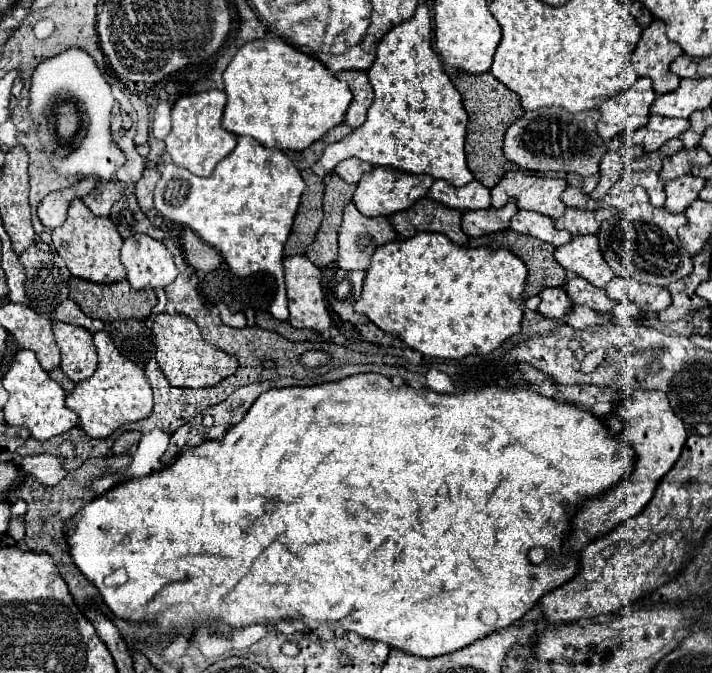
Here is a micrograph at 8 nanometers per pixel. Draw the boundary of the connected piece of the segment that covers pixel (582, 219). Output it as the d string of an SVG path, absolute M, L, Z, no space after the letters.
M568 208L566 214L554 222L554 226L558 230L568 230L572 236L584 236L584 234L596 234L600 222L596 218L596 212Z

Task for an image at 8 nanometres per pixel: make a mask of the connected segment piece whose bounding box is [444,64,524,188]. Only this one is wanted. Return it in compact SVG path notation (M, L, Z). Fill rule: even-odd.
M444 64L446 74L450 76L452 84L456 90L462 94L464 108L468 112L468 132L466 132L466 158L468 158L468 168L474 174L478 182L482 182L486 188L494 188L502 176L510 170L516 170L518 166L514 162L508 162L504 152L502 152L502 142L506 130L520 118L524 116L524 108L520 104L520 98L516 92L512 92L508 86L498 82L490 72L484 72L480 76L462 72L458 68L452 68Z

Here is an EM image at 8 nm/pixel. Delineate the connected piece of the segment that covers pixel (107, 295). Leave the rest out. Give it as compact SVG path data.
M70 278L70 300L74 300L84 314L90 318L98 318L102 322L114 322L114 320L144 320L152 314L152 308L156 306L156 294L152 288L144 290L132 290L128 280L122 280L118 284L94 284L82 278Z

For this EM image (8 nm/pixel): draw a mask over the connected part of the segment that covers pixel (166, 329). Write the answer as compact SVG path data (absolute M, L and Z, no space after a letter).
M158 314L154 318L154 340L156 340L156 360L164 372L170 386L176 388L208 388L216 386L220 380L232 376L238 368L238 362L232 354L208 344L196 322L180 314Z

